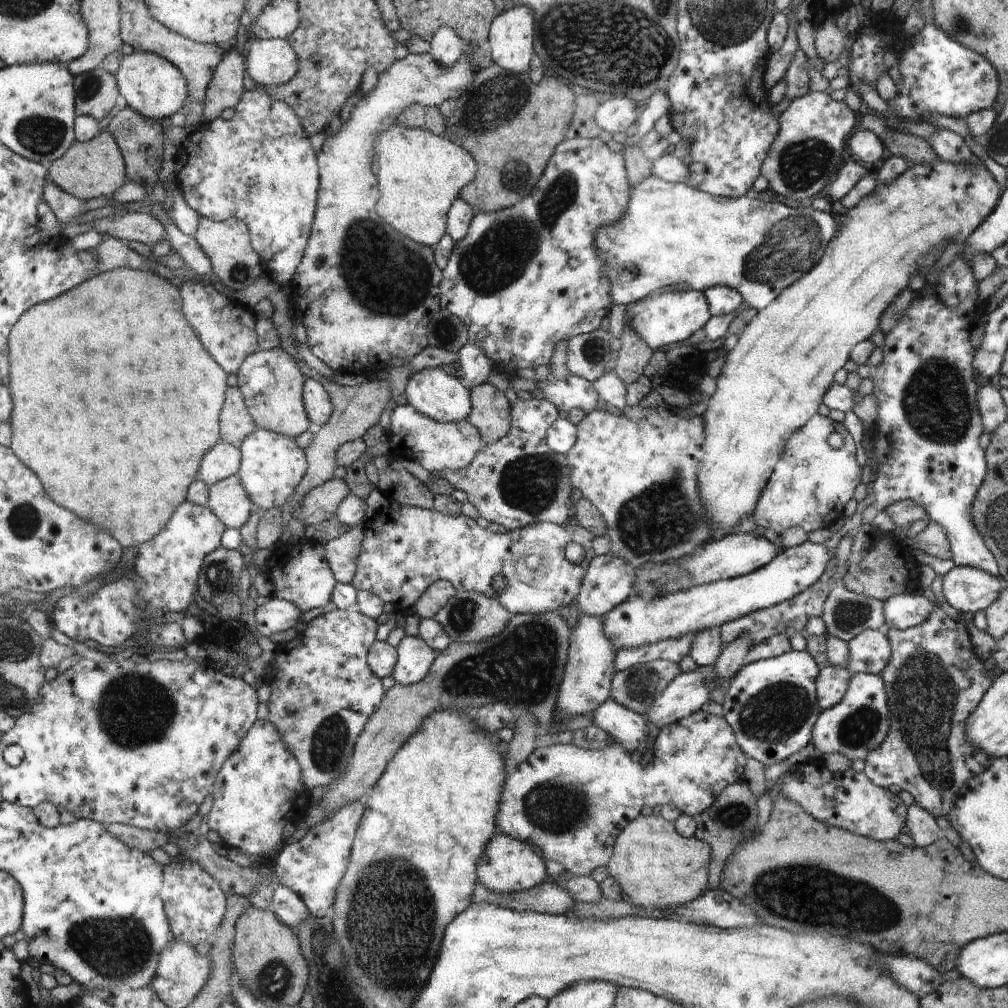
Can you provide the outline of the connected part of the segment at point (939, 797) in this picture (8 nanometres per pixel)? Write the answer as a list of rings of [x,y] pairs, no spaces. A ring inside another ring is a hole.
[[[939,606],[935,607],[926,622],[918,626],[908,630],[889,627],[884,630],[894,649],[890,662],[880,674],[890,710],[888,734],[884,742],[867,756],[863,772],[882,788],[896,784],[901,790],[906,790],[912,794],[920,808],[927,809],[936,819],[947,817],[954,810],[962,788],[975,776],[982,775],[993,763],[982,748],[976,748],[976,744],[968,740],[967,720],[975,714],[983,696],[987,694],[990,682],[995,682],[996,674],[990,678],[984,666],[982,670],[968,670],[972,664],[976,666],[976,656],[972,652],[968,632],[962,623],[958,624],[948,618]]]

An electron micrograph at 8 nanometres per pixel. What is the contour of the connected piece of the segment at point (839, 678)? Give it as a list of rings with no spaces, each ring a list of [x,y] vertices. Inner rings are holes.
[[[822,666],[819,678],[820,708],[834,707],[846,697],[850,686],[850,670],[840,666]]]

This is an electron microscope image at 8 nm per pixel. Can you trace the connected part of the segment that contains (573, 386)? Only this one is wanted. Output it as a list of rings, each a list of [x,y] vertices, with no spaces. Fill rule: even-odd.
[[[572,374],[560,380],[553,380],[553,382],[539,380],[538,389],[544,393],[547,401],[556,405],[558,410],[566,412],[582,410],[582,412],[589,413],[605,405],[591,381]]]

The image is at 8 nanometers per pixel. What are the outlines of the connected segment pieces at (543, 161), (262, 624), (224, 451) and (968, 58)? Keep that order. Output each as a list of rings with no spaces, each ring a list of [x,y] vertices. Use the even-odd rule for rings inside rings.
[[[493,63],[475,72],[472,84],[459,95],[455,104],[454,114],[446,118],[443,134],[468,148],[467,151],[480,160],[480,178],[468,183],[464,196],[459,198],[472,205],[476,212],[496,212],[522,202],[536,187],[556,146],[564,140],[564,132],[574,114],[574,92],[552,76],[544,76],[542,82],[532,84],[528,74],[513,73]]]
[[[271,596],[268,602],[260,607],[254,607],[256,616],[256,634],[270,636],[276,632],[282,632],[292,627],[299,627],[298,620],[302,616],[302,610],[298,610],[292,602],[278,600]]]
[[[222,440],[205,456],[200,478],[208,484],[218,484],[221,480],[239,474],[240,461],[240,448]]]
[[[926,23],[918,34],[912,36],[914,42],[907,46],[900,62],[900,76],[902,80],[896,82],[896,100],[887,102],[890,114],[900,120],[921,122],[920,116],[928,118],[932,116],[950,116],[965,118],[968,114],[982,109],[989,109],[996,96],[998,96],[998,76],[992,64],[980,53],[976,54],[972,49],[964,48],[959,41],[952,40],[936,23]]]

